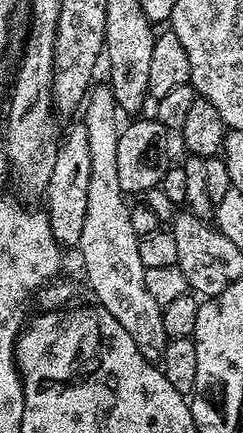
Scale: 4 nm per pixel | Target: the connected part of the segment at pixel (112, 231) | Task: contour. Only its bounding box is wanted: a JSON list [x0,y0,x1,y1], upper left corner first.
[76,83,167,363]

